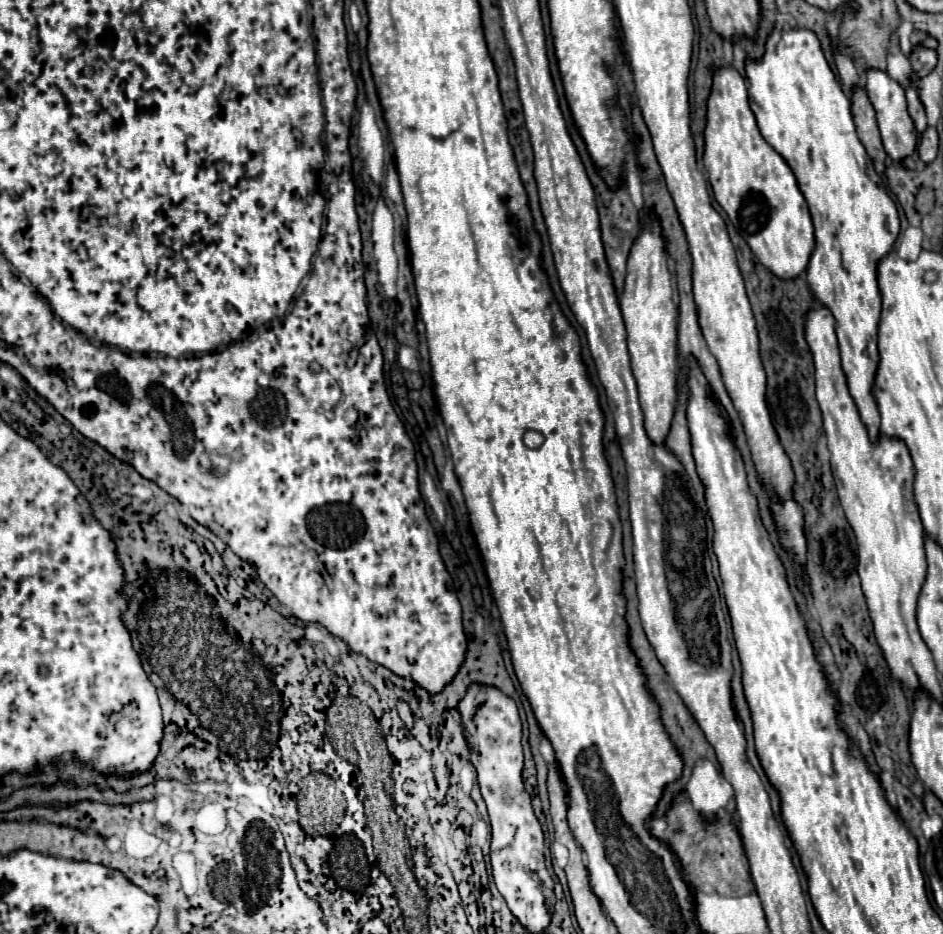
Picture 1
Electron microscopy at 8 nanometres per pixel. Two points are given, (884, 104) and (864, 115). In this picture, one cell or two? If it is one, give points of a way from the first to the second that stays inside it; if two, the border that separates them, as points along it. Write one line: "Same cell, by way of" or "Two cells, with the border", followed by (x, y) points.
Two cells, with the border (863, 85), (864, 90), (868, 95), (869, 101), (871, 102), (871, 105), (873, 105), (874, 107), (878, 128), (881, 134), (881, 139), (888, 156)

